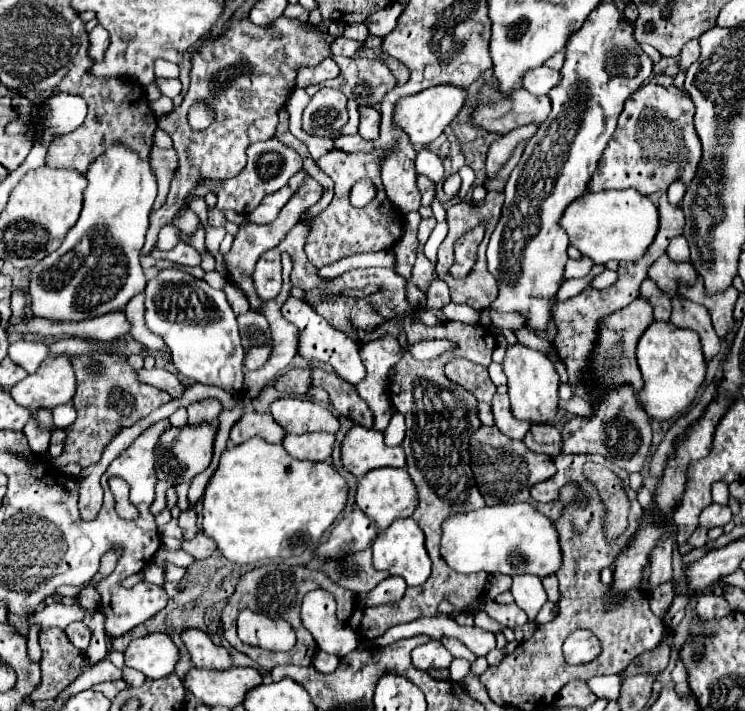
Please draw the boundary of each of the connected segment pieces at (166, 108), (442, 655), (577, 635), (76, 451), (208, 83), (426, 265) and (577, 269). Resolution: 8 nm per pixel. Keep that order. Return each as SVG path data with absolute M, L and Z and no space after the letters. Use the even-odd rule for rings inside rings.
M161 96L159 100L155 100L155 102L151 104L151 108L153 108L155 116L157 116L157 118L161 118L163 114L169 114L169 112L173 110L173 102L171 102L171 98L165 98L165 96Z
M433 640L433 642L427 642L423 646L417 646L413 652L413 666L417 670L423 670L423 672L429 672L429 670L445 670L449 668L453 656L441 646L441 642Z
M575 630L563 644L567 664L587 664L601 654L601 640L591 630Z
M87 354L71 358L73 370L77 376L77 388L73 397L73 405L77 411L77 420L65 428L65 448L59 458L53 460L57 468L63 468L71 462L79 464L81 468L87 468L91 464L97 464L105 446L127 426L137 424L141 418L149 416L155 408L163 406L171 400L171 396L155 386L143 384L137 378L137 372L129 366L127 356L123 354ZM91 366L101 366L103 370L99 374L91 374Z
M283 16L271 28L259 28L249 20L239 20L227 30L227 34L205 44L193 56L191 86L183 104L159 120L159 128L163 128L173 140L179 168L171 182L167 202L163 208L151 212L143 254L155 246L159 230L165 224L171 224L183 200L199 186L201 178L227 180L237 176L247 162L245 148L275 134L279 110L287 104L295 88L299 68L317 66L323 58L331 56L331 36L327 34L327 24L329 22L323 22L323 28L319 30L311 24L299 24ZM199 102L207 104L215 112L213 122L205 130L193 130L187 122L189 108Z
M419 248L419 256L417 256L417 264L415 264L415 268L413 268L413 272L411 272L411 282L421 290L421 292L425 292L427 290L427 286L429 286L429 282L433 280L433 276L435 276L435 268L433 268L433 264L425 258L425 254L423 254L423 250Z
M583 255L581 260L569 259L565 266L563 274L564 280L570 278L582 278L592 269L594 262L588 256Z

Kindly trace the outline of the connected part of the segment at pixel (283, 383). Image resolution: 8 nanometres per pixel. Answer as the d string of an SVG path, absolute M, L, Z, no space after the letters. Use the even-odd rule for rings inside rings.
M293 368L285 372L275 382L275 388L279 392L291 394L291 396L305 396L309 386L311 386L311 370L301 370L301 368Z

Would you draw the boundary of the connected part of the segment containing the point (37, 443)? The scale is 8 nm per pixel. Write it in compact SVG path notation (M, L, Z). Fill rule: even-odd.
M35 418L29 420L29 424L23 428L23 434L25 434L27 440L29 440L31 452L43 454L43 452L49 448L49 436L51 436L51 430L39 428L39 424L35 424Z

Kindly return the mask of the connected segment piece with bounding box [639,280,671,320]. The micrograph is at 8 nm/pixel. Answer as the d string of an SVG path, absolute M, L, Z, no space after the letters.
M645 280L641 284L641 298L645 298L655 312L655 320L669 320L671 316L671 300L667 294L663 294L655 284L651 284L651 280Z

